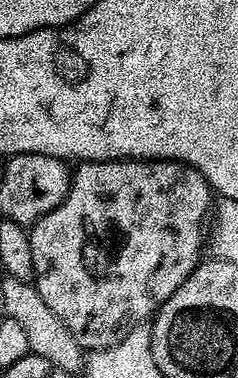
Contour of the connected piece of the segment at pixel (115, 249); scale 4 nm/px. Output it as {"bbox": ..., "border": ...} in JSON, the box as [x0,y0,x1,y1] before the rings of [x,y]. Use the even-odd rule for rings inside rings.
{"bbox":[28,161,214,351],"border":[[[82,161],[71,170],[72,182],[68,188],[66,199],[54,207],[46,215],[42,215],[28,229],[30,239],[30,255],[34,255],[34,271],[36,276],[34,284],[38,295],[42,295],[46,307],[70,327],[70,331],[78,339],[81,349],[91,351],[93,349],[105,349],[114,343],[118,343],[136,325],[145,324],[155,314],[161,305],[182,287],[184,282],[196,266],[202,260],[200,252],[206,249],[206,225],[204,220],[209,220],[214,209],[214,191],[208,186],[208,180],[194,167],[182,164],[181,161]]]}

